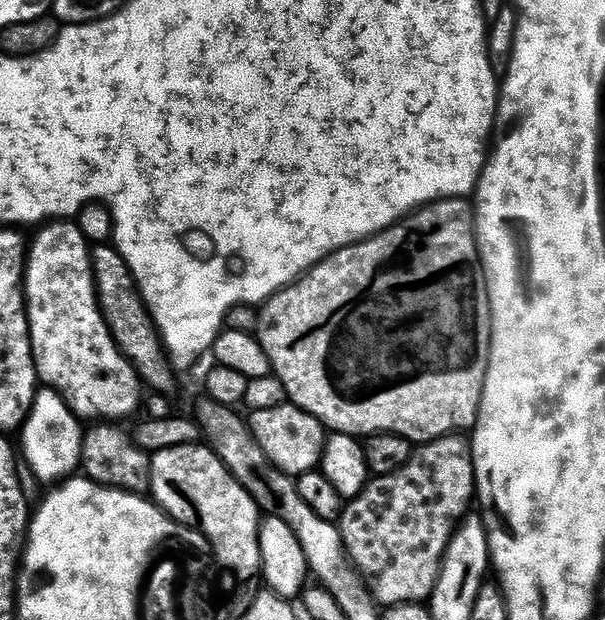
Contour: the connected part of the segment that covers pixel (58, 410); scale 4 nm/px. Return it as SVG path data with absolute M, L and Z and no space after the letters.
M43 389L36 394L35 404L31 406L31 413L21 428L21 436L23 435L22 458L31 466L31 472L40 484L58 484L80 470L84 434L85 427L79 416L67 408L67 403L58 393Z

